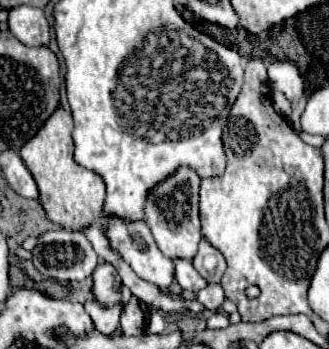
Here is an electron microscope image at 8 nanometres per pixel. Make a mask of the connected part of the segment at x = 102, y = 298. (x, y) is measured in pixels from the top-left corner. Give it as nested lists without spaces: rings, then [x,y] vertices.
[[[99,263],[93,271],[93,297],[101,307],[113,307],[119,301],[119,279],[111,263]]]

